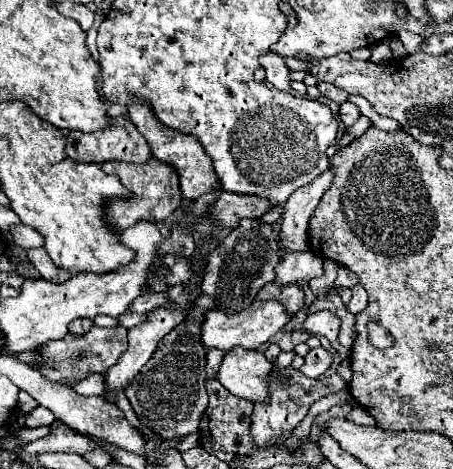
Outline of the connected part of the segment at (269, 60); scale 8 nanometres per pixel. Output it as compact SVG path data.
M267 50L267 54L263 54L263 58L259 60L261 66L265 68L265 74L267 74L267 80L279 88L281 92L293 92L291 86L289 86L289 68L285 66L283 58L279 58L279 54Z

